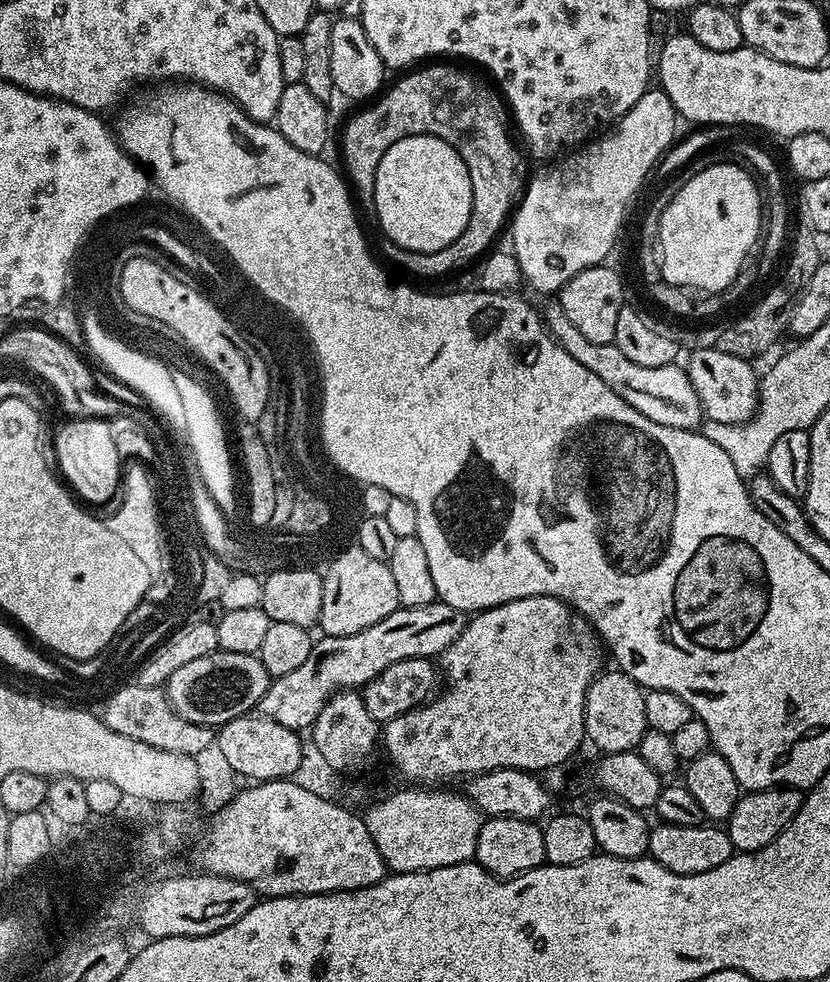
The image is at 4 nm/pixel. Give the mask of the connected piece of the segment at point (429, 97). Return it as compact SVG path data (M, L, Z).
M432 62L412 70L417 72L409 71L404 74L409 76L402 77L397 84L389 83L371 103L364 106L369 108L364 108L349 118L348 125L344 128L345 169L343 168L343 171L358 196L360 191L364 202L371 201L374 194L374 178L378 170L378 162L382 162L382 154L386 154L386 150L390 150L390 146L394 146L394 142L402 138L411 136L442 138L442 142L458 150L461 158L466 158L464 150L468 150L468 136L470 132L474 132L472 130L474 118L468 112L468 106L464 106L456 98L450 86L450 76L462 74L465 69L453 66L451 63L444 63L448 62Z

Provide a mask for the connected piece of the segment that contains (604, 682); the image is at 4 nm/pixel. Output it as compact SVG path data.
M601 671L592 681L588 687L584 707L584 734L587 743L601 748L599 751L604 754L636 750L644 732L649 729L646 722L645 689L624 672L611 671Z

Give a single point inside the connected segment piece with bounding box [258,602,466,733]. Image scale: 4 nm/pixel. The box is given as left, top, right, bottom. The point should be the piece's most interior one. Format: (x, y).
(337, 663)

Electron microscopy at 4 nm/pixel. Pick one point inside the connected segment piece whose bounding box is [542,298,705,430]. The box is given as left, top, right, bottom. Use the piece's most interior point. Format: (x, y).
(664, 394)

